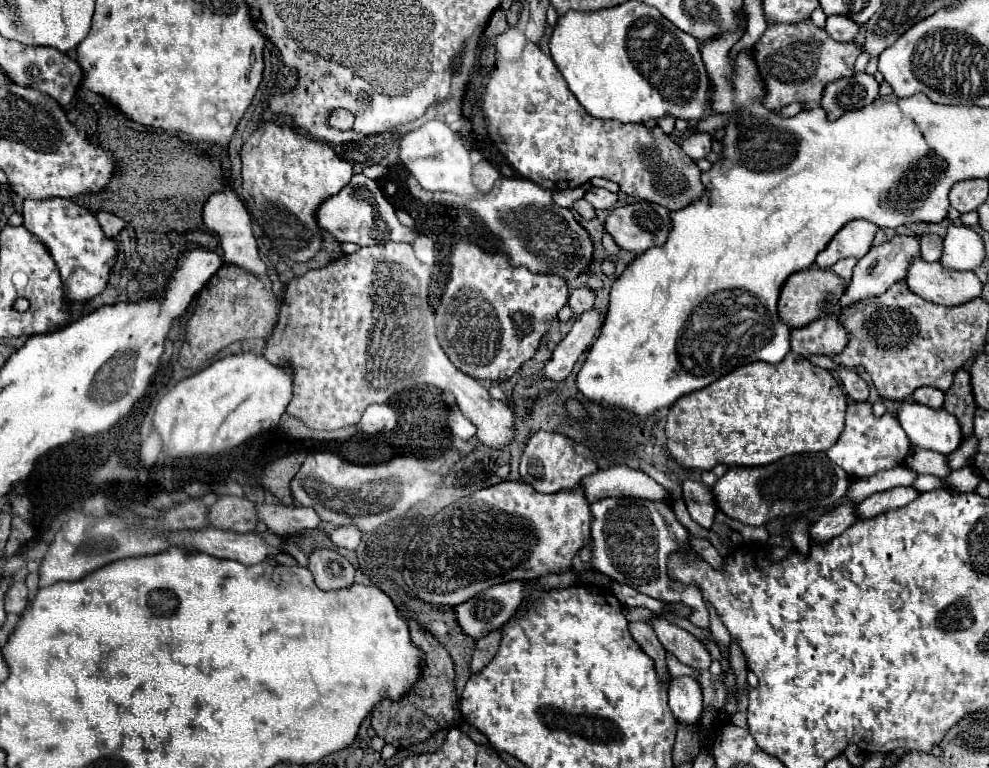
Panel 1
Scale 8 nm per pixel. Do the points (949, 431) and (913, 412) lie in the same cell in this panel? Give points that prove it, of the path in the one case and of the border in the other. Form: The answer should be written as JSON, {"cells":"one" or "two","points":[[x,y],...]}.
{"cells":"one","points":[[933,419]]}

